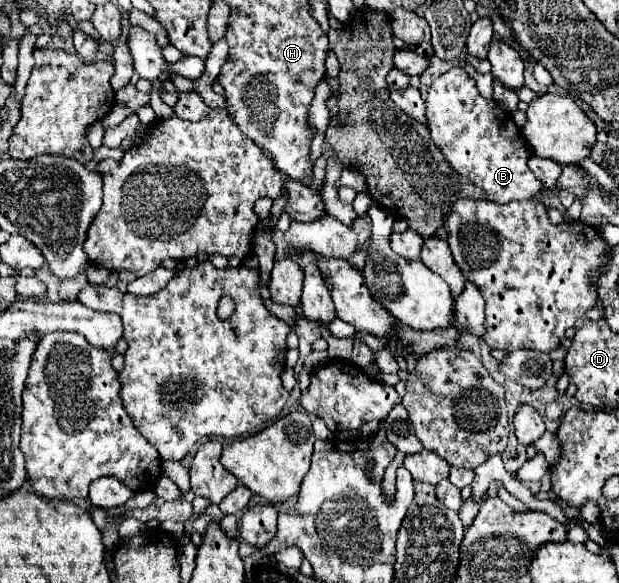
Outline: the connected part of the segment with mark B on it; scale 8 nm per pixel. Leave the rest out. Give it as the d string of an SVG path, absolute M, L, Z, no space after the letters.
M452 67L430 85L426 97L426 119L430 123L428 129L432 141L440 147L454 171L484 189L488 201L524 201L532 199L532 195L542 189L542 183L538 183L528 167L532 151L526 141L520 141L520 129L496 101L484 99L478 93L474 79L468 77L464 69Z

